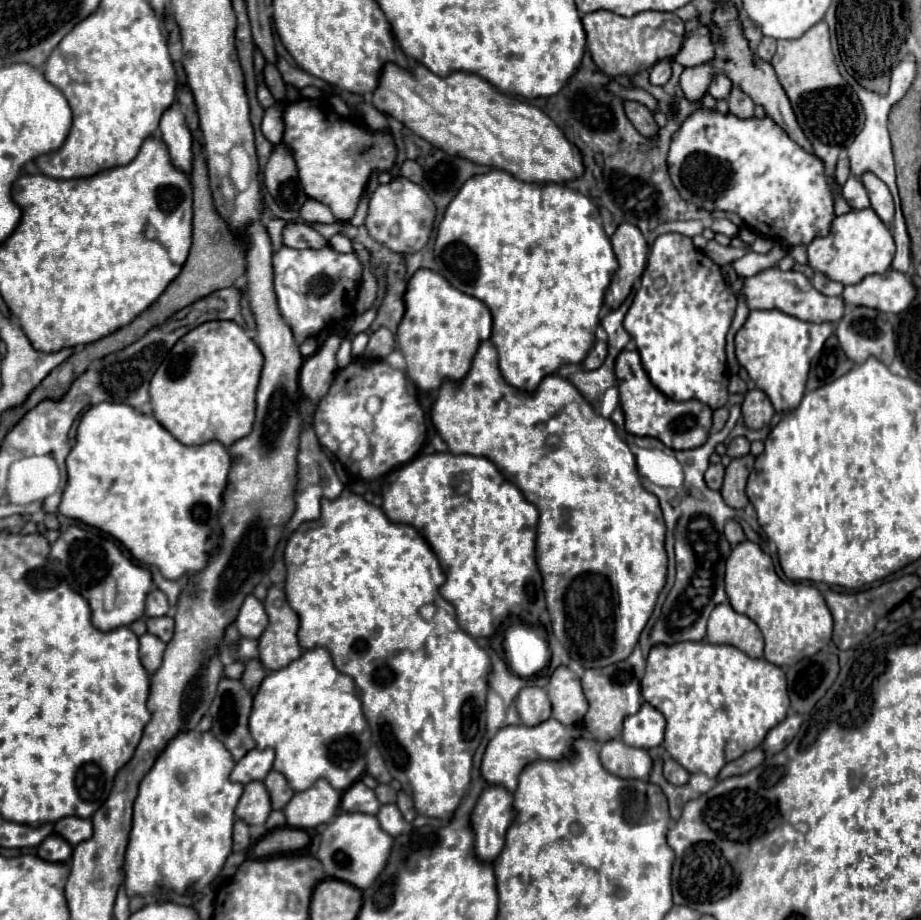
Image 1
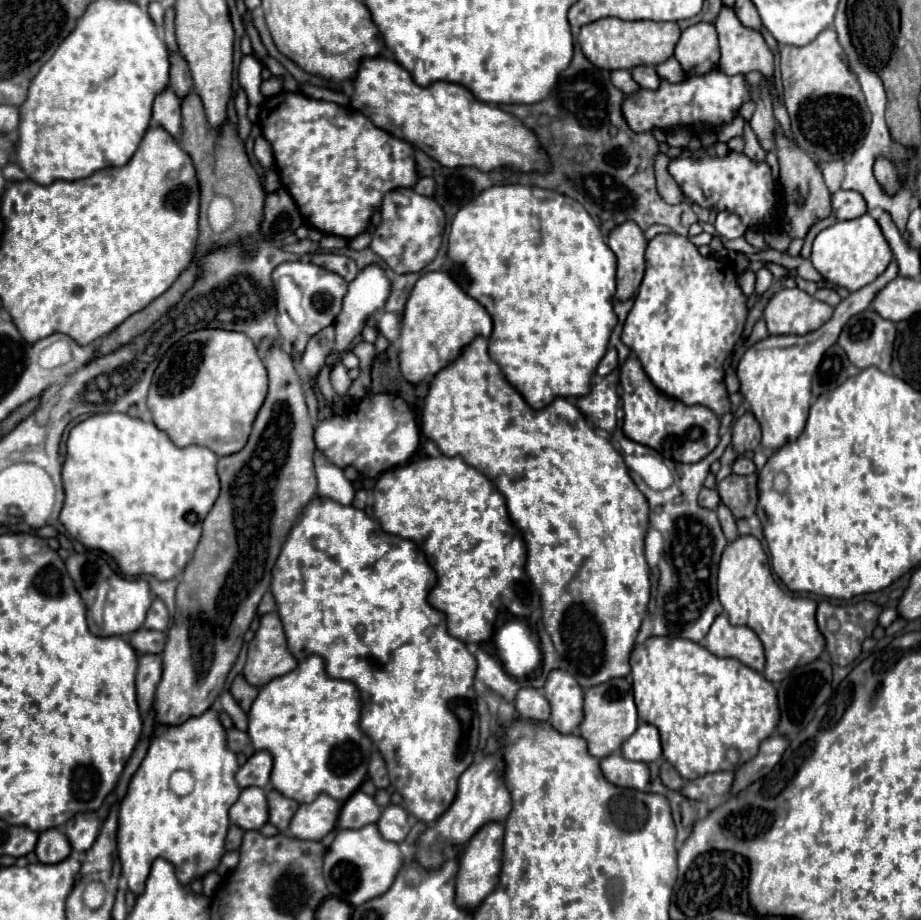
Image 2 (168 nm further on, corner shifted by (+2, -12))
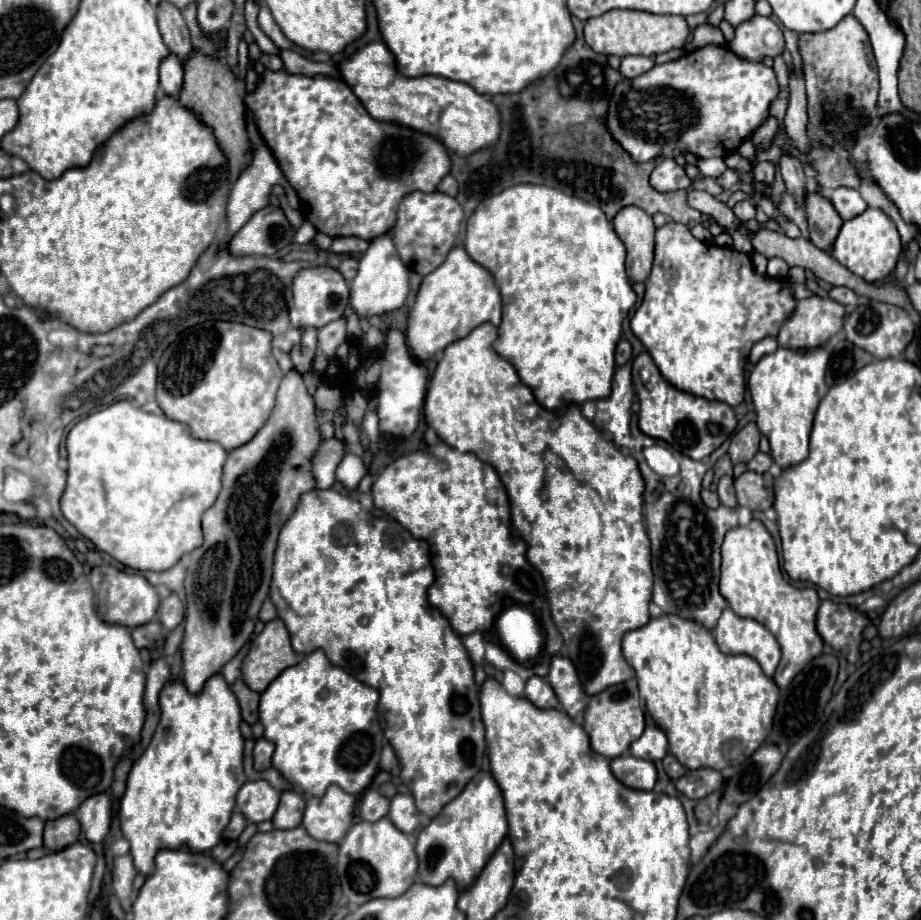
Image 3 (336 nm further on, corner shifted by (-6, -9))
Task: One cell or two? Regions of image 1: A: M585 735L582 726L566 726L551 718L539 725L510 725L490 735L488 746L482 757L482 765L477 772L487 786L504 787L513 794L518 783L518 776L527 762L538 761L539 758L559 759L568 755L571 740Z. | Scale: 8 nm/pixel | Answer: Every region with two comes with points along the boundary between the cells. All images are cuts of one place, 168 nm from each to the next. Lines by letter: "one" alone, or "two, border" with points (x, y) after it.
A: one

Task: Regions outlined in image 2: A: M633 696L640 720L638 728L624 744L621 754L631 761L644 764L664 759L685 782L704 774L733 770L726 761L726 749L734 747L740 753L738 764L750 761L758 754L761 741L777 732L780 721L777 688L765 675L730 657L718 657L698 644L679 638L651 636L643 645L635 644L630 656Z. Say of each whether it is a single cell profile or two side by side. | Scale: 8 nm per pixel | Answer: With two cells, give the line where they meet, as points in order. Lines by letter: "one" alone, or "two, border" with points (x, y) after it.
A: two, border (640, 721), (650, 722), (657, 729), (663, 758)

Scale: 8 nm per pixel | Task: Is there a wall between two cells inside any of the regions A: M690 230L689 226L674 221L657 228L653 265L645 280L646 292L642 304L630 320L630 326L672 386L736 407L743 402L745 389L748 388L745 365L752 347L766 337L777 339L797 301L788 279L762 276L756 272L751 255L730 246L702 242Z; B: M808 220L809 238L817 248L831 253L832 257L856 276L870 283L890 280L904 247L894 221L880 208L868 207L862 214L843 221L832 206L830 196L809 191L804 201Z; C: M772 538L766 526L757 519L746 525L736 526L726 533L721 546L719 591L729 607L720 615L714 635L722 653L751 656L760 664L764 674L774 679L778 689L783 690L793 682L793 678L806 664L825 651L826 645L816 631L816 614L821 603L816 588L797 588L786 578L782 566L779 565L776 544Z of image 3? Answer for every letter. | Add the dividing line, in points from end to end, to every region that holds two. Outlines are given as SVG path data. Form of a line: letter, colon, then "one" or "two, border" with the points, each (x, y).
A: one
B: two, border (843, 221), (833, 241), (831, 252)
C: two, border (729, 606), (738, 615), (759, 621), (775, 637), (780, 648), (780, 658), (773, 678)

